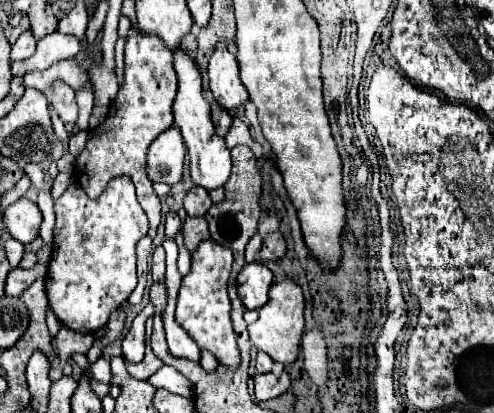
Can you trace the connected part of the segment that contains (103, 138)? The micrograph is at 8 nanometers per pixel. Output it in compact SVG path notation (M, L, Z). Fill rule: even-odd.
M132 30L128 34L128 42L124 48L124 82L120 84L118 94L116 94L114 102L110 104L110 112L108 112L106 120L98 128L88 132L86 148L76 158L76 182L84 188L86 196L92 200L98 198L100 192L104 192L106 184L114 176L118 176L118 174L130 176L136 186L138 202L150 220L150 228L158 228L158 224L160 224L160 198L154 194L152 182L146 174L146 154L148 154L148 146L154 142L154 138L172 126L172 110L170 108L172 108L172 102L176 96L176 86L178 86L178 80L176 80L176 72L172 66L172 52L164 44L164 40L156 38L156 36L142 36Z

